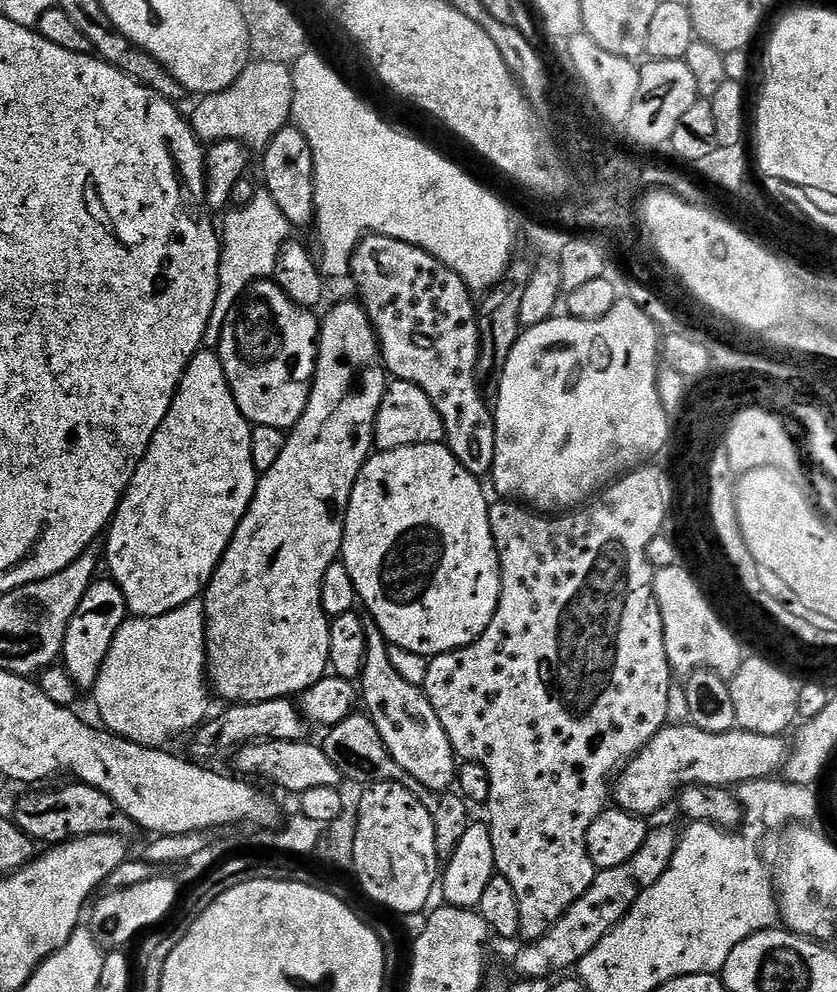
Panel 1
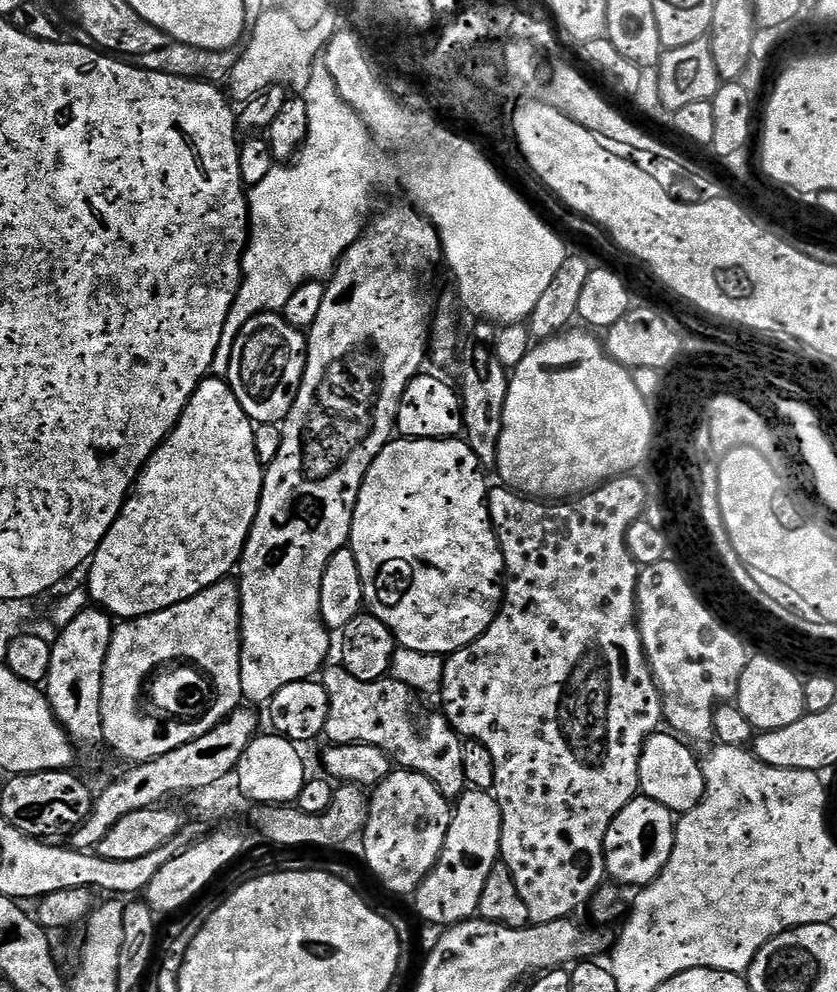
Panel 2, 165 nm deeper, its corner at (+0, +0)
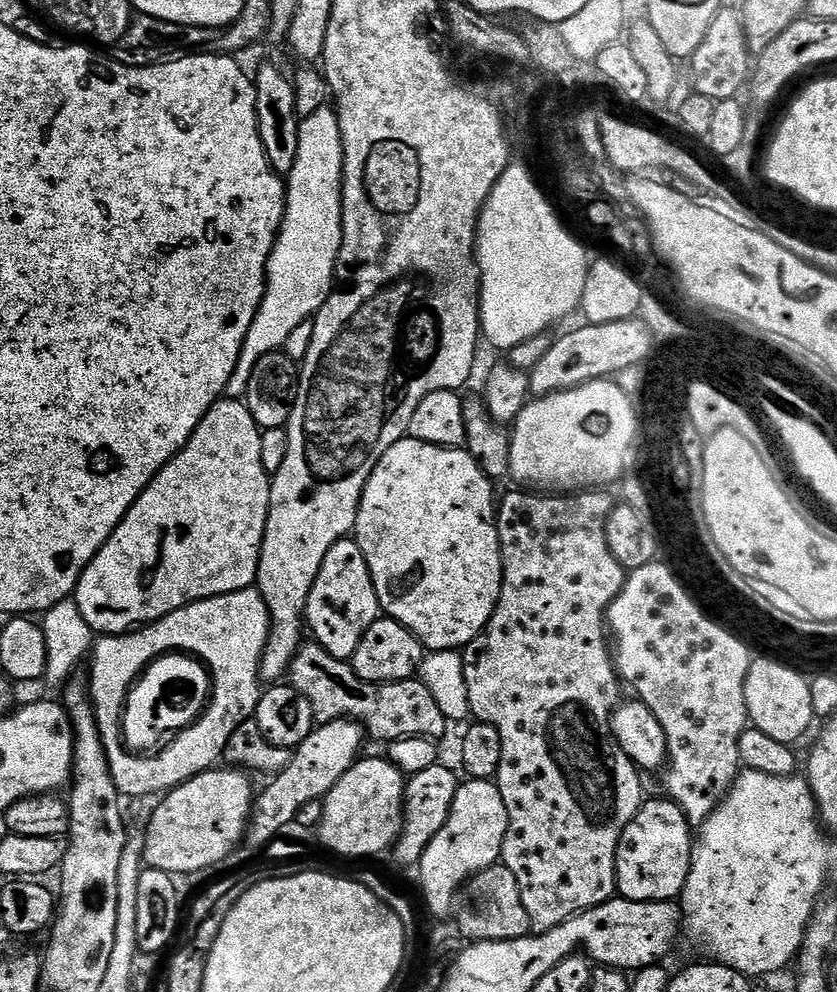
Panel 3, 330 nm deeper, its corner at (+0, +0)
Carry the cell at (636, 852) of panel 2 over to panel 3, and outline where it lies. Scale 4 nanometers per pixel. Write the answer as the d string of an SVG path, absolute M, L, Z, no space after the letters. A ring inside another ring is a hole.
M667 798L645 799L618 842L616 887L619 895L638 902L675 901L683 893L690 874L693 843L693 829L678 805Z

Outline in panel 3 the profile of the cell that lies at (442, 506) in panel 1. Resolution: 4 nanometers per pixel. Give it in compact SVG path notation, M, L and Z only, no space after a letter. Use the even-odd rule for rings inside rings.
M411 438L399 440L397 444L390 446L390 450L386 450L386 454L382 454L382 458L374 466L364 487L360 509L356 515L354 539L366 558L366 566L372 575L381 613L387 619L397 620L402 626L410 629L429 653L452 649L463 650L470 641L478 638L478 634L482 634L482 630L488 625L498 606L498 598L504 581L504 567L500 557L500 539L496 529L498 504L495 499L492 501L492 488L494 488L493 481L488 479L488 475L480 469L478 462L464 448L439 448Z

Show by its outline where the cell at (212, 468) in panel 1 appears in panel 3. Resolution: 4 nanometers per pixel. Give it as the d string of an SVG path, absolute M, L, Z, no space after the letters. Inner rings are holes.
M221 398L217 400L214 407L206 414L206 418L202 418L202 422L198 422L198 430L194 430L190 442L186 442L184 449L148 483L148 489L132 503L120 525L112 531L108 541L100 547L98 554L84 567L84 572L80 575L80 580L76 584L74 599L77 606L81 608L82 616L92 628L93 633L118 636L129 630L139 629L141 626L155 624L163 616L168 616L179 608L185 608L187 604L222 594L230 594L255 585L258 562L262 554L262 542L266 534L266 518L268 517L268 503L272 489L270 474L262 466L261 431L260 425L250 414L248 405L243 399Z

